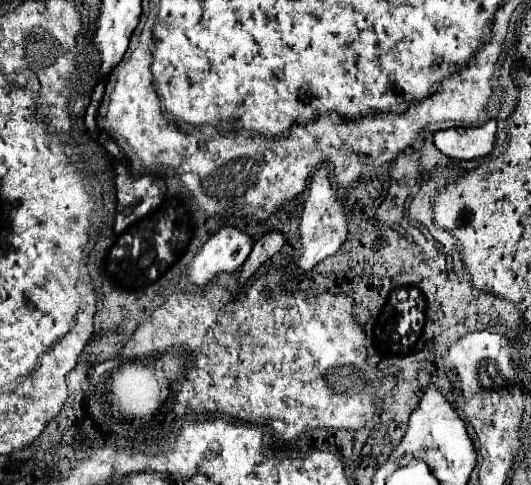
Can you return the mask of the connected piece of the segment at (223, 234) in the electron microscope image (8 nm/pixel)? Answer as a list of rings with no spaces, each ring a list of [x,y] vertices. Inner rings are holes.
[[[223,227],[201,247],[193,257],[187,279],[195,287],[205,287],[221,273],[237,271],[253,249],[253,241],[247,233],[241,233],[235,227]]]

